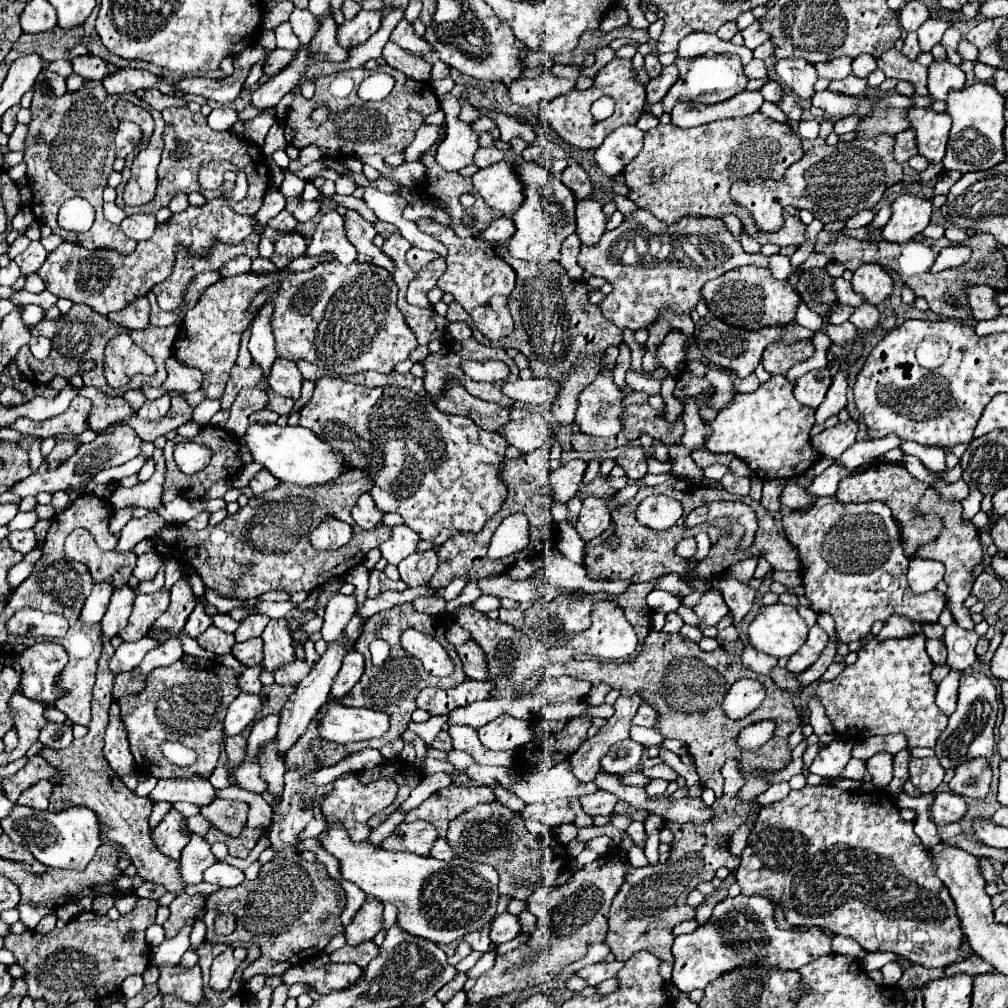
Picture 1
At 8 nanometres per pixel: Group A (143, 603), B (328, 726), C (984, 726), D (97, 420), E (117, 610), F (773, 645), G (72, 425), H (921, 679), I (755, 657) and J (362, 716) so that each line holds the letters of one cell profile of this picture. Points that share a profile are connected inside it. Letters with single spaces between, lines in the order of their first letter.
A
B J
C
D
E
F
G
H
I

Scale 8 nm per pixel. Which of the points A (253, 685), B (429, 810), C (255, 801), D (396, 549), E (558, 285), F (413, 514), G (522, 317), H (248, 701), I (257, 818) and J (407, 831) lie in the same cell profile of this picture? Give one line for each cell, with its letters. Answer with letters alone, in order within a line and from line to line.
A
B
C I
D
E G
F
H
J

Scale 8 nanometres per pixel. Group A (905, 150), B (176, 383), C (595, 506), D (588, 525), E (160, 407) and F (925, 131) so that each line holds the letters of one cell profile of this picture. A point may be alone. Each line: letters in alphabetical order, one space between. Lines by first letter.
A
B
C D
E
F

